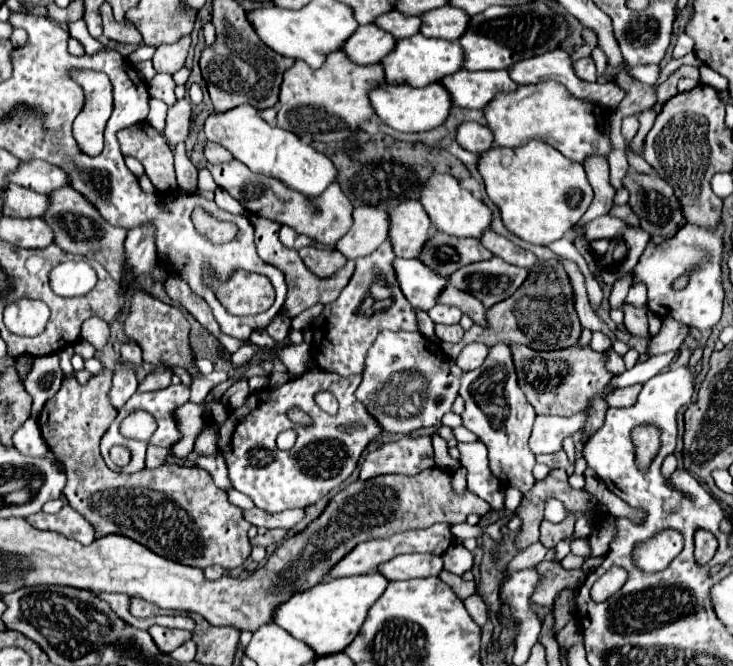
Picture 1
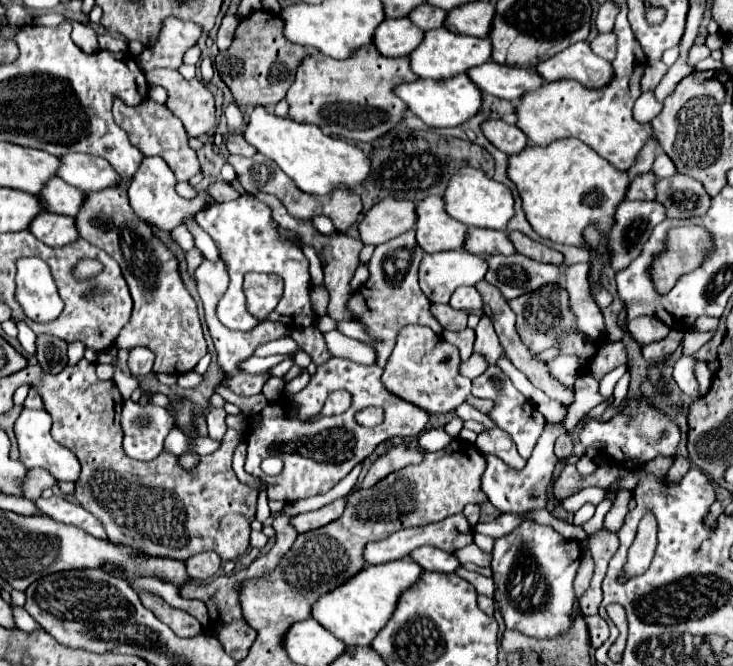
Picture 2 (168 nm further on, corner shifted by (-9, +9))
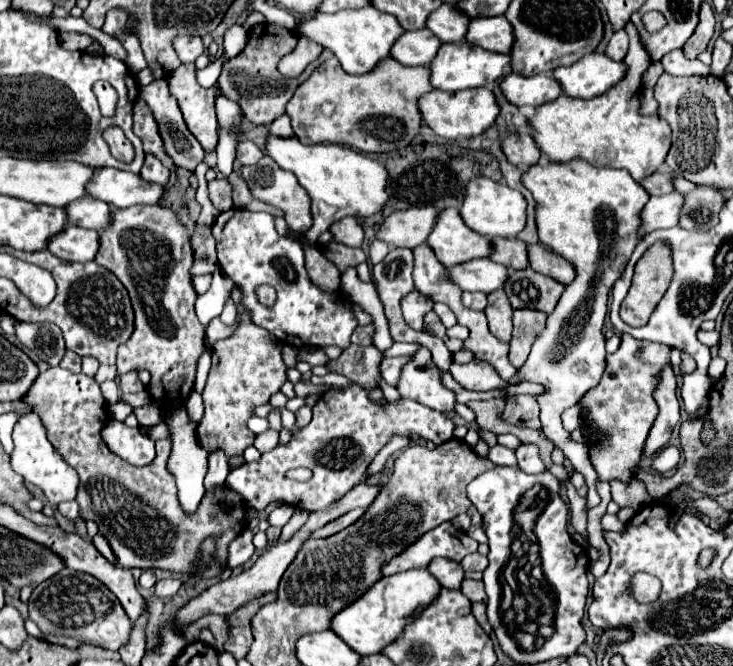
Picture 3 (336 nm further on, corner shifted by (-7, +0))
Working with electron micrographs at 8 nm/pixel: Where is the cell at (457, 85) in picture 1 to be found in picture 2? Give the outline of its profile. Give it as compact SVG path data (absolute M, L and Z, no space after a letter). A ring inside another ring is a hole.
M483 63L479 67L473 67L469 73L473 83L483 93L495 95L499 99L515 101L523 97L527 91L535 91L543 85L543 77L535 69L519 69L499 63Z

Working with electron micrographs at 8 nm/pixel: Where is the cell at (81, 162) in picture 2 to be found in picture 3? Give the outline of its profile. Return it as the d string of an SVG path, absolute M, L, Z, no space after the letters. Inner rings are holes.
M95 168L87 194L103 200L115 208L127 208L133 204L157 204L163 194L159 184L149 184L141 176L123 172L117 168Z

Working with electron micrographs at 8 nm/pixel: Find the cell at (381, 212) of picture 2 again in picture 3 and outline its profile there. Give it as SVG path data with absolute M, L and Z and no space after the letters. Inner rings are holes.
M413 206L407 210L391 212L377 230L377 240L387 242L389 246L415 248L423 244L437 220L437 208Z

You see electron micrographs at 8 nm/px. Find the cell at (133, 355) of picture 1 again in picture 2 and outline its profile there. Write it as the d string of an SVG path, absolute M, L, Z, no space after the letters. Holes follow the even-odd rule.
M135 347L129 351L129 371L133 377L143 377L147 373L151 373L151 367L153 367L153 359L155 355L145 349L145 347Z

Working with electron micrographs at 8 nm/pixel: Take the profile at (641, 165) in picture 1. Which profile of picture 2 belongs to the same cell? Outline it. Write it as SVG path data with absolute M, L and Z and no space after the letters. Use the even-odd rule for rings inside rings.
M659 151L659 155L655 157L655 163L653 163L652 171L661 179L661 177L671 177L671 175L675 175L677 173L677 169L675 169L675 165L673 165L673 161L663 153L663 151Z

